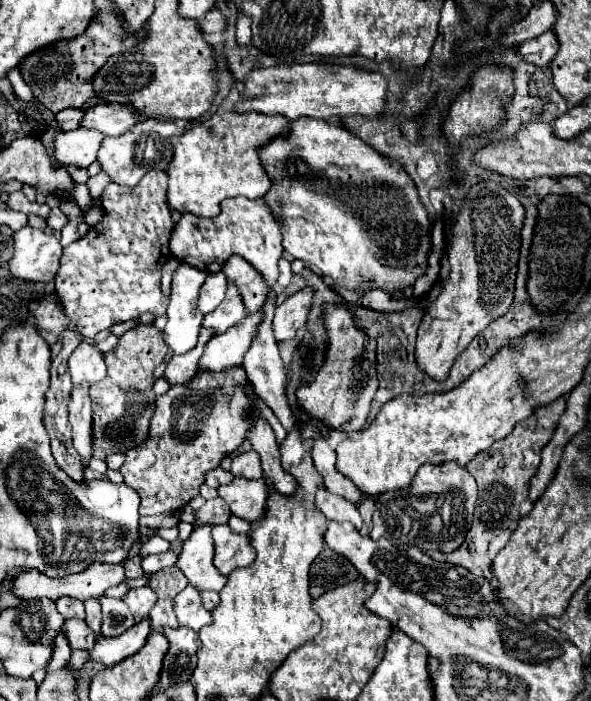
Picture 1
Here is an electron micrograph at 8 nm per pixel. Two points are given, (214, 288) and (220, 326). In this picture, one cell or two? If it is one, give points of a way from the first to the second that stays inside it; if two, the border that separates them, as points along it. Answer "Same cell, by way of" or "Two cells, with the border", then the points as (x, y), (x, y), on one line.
Two cells, with the border (204, 315), (210, 314), (223, 301), (223, 298), (225, 297), (225, 292), (227, 291), (228, 281)

